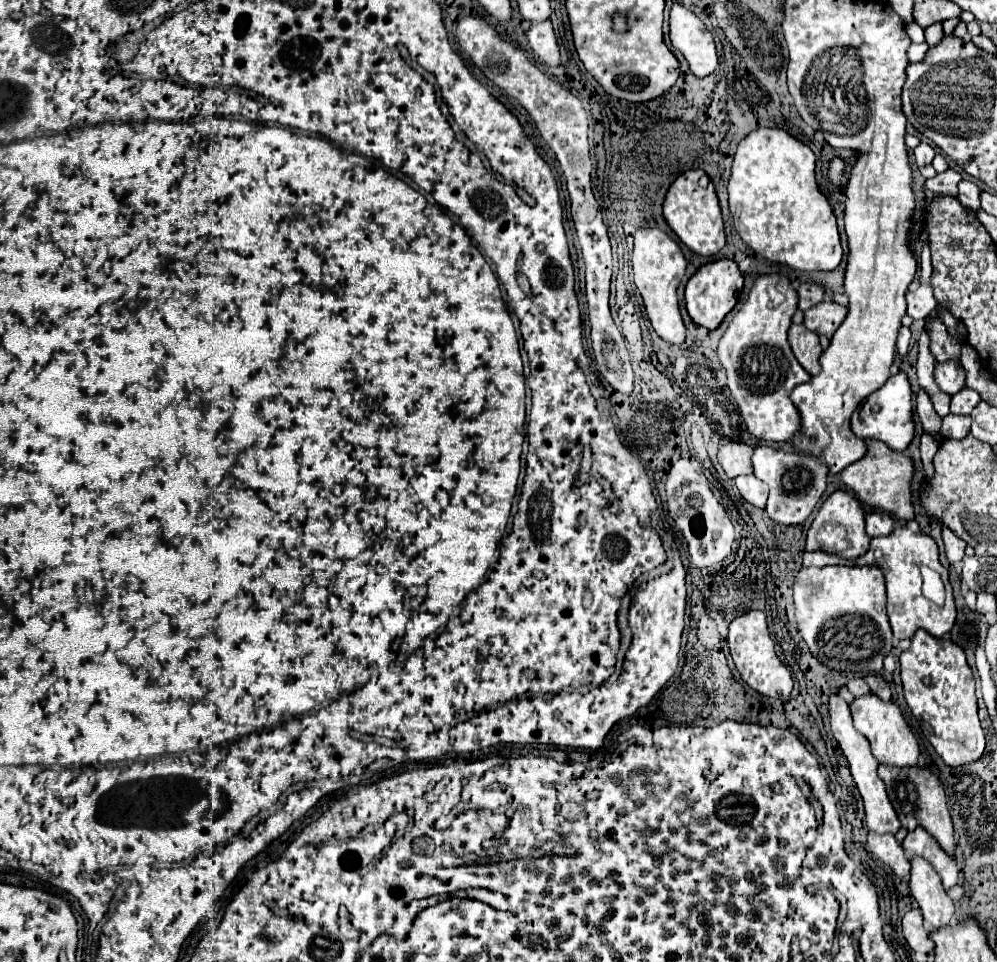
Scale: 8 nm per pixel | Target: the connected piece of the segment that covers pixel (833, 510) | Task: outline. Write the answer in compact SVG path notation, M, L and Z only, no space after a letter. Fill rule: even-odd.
M836 490L826 498L826 502L816 512L816 518L808 530L806 550L824 550L830 554L838 554L842 558L858 558L870 546L870 538L864 532L864 510L860 502L844 490Z

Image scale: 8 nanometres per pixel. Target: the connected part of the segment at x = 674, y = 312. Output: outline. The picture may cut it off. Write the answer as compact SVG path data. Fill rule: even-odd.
M644 228L634 234L634 250L632 250L632 268L634 268L634 284L644 300L646 314L652 322L654 332L670 344L682 344L686 338L686 326L682 322L682 314L678 308L676 288L686 270L686 258L676 240L672 240L666 232L658 228Z

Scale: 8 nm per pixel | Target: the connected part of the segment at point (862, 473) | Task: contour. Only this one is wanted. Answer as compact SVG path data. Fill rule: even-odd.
M868 438L866 440L868 452L864 458L860 458L858 462L850 464L848 468L844 468L840 472L842 482L846 484L848 490L852 490L856 494L856 498L872 508L872 510L880 510L880 512L888 512L898 520L912 520L914 518L914 508L912 508L912 476L914 476L914 462L906 452L894 452L890 450L884 442Z

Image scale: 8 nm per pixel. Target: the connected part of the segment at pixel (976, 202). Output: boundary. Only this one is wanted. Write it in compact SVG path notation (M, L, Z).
M962 180L960 184L958 184L958 188L960 188L960 192L958 192L958 202L966 208L966 210L970 210L970 212L978 212L980 210L980 188L974 184L974 182L970 182L970 180Z

